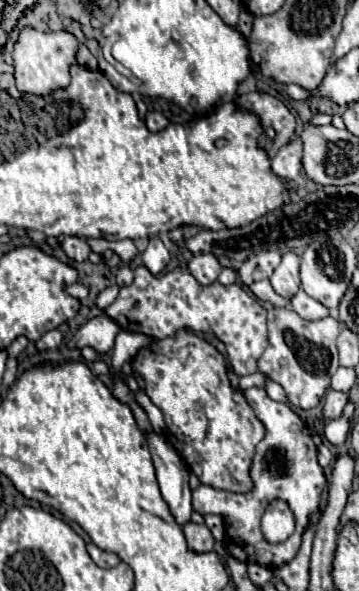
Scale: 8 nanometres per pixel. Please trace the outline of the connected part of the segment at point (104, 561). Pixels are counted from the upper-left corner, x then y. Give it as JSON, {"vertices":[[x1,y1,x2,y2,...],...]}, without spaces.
{"vertices":[[87,544,87,550,89,550,89,556,93,558,93,562,99,566,99,568,113,568,121,562,121,558,117,554,111,554,111,552,105,552,105,550,99,550,95,544]]}

